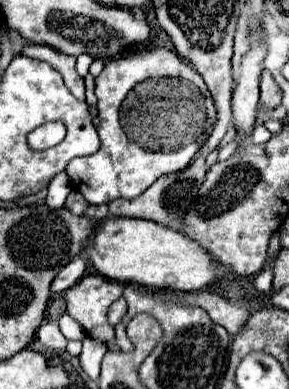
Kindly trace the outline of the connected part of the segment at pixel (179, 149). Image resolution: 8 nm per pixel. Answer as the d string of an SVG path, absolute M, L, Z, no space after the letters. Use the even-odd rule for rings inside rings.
M143 47L133 55L123 55L107 61L101 75L95 79L95 95L99 99L97 131L101 137L101 147L91 157L71 159L65 169L73 187L79 189L91 205L109 203L119 197L135 199L147 187L151 187L161 175L185 169L197 153L197 149L211 135L211 127L217 117L211 93L201 75L177 53L163 47ZM121 115L129 115L129 137L121 125Z

